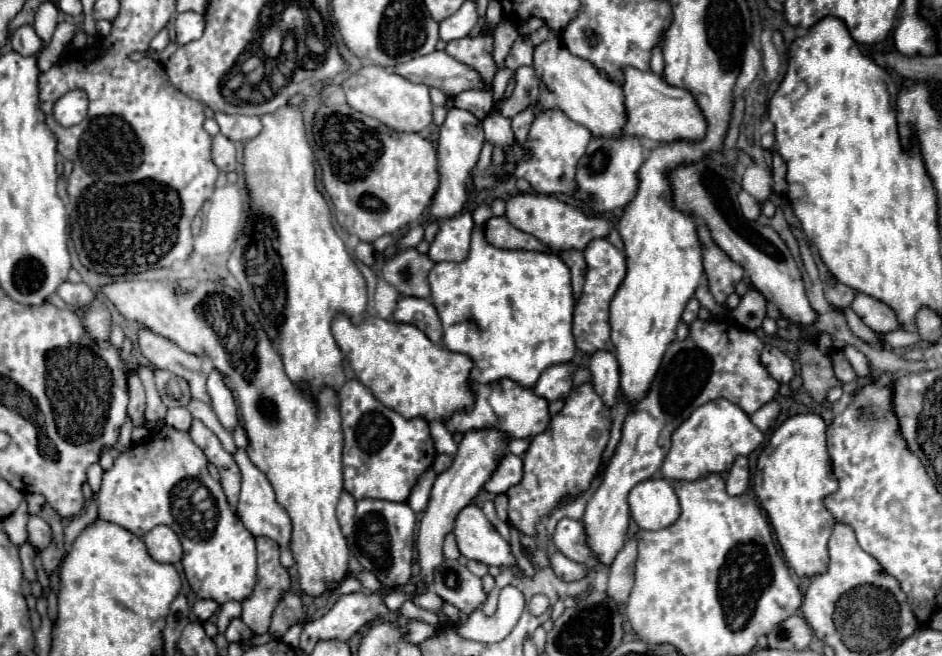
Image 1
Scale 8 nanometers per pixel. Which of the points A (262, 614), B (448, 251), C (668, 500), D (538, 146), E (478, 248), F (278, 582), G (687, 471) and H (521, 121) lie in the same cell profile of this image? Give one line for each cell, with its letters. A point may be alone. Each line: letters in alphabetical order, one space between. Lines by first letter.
A F
B
C
D
E
G
H

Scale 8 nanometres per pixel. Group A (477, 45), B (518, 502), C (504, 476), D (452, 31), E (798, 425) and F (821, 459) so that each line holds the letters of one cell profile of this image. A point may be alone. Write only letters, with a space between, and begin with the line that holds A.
A
B
C
D
E F

